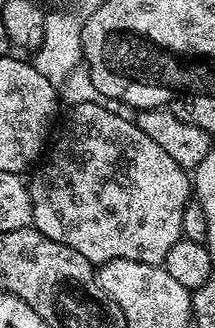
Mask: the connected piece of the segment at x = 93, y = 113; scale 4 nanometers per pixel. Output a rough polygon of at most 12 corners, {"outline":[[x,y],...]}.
{"outline":[[71,107],[32,226],[93,264],[161,265],[189,171],[131,117]]}

